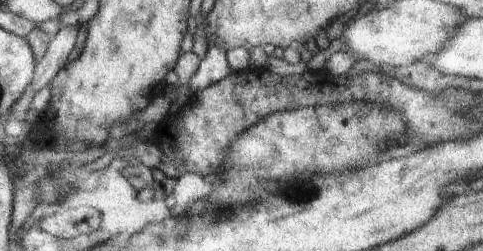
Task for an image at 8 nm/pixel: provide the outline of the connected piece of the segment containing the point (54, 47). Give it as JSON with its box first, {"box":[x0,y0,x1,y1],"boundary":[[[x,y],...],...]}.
{"box":[16,25,78,119],"boundary":[[[68,25],[51,35],[46,54],[34,65],[34,80],[30,81],[30,85],[22,91],[20,101],[16,103],[16,115],[20,115],[22,111],[20,117],[24,119],[24,111],[30,106],[36,93],[44,89],[46,85],[50,85],[56,73],[68,64],[68,56],[75,47],[75,43],[78,43],[76,42],[77,34],[78,27]]]}

